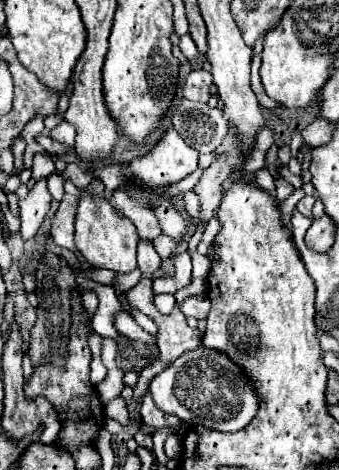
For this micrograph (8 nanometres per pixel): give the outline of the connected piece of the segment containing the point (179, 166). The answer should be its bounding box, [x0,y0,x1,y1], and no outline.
[60,126,198,192]

